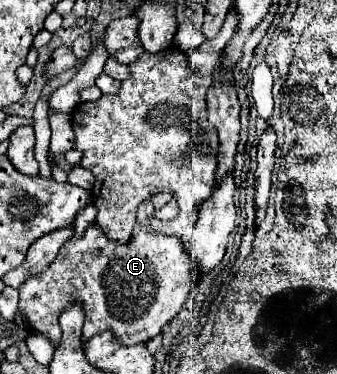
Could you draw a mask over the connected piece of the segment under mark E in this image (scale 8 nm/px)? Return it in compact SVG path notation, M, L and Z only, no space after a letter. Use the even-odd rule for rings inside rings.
M175 198L163 207L155 207L151 199L145 199L143 205L139 205L137 225L127 243L109 239L99 225L91 223L83 237L63 245L45 271L27 277L19 287L19 309L27 315L29 327L47 333L57 347L61 339L59 313L79 299L85 305L83 343L107 329L113 331L123 345L145 343L159 335L181 311L193 283L199 279L197 265L181 239L151 229L151 217L161 219L167 209L177 206Z

